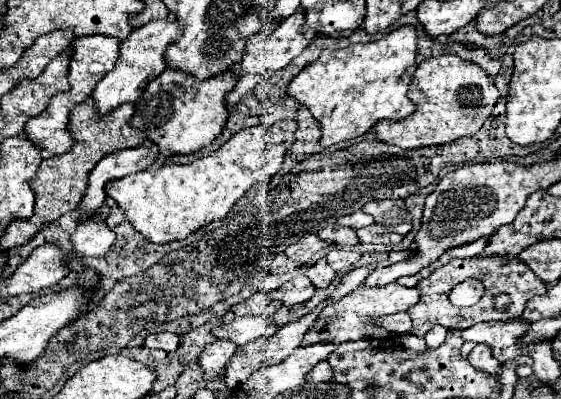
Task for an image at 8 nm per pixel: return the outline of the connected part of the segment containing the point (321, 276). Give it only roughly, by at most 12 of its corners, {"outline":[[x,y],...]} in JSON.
{"outline":[[320,258],[306,270],[316,288],[328,288],[336,272]]}

